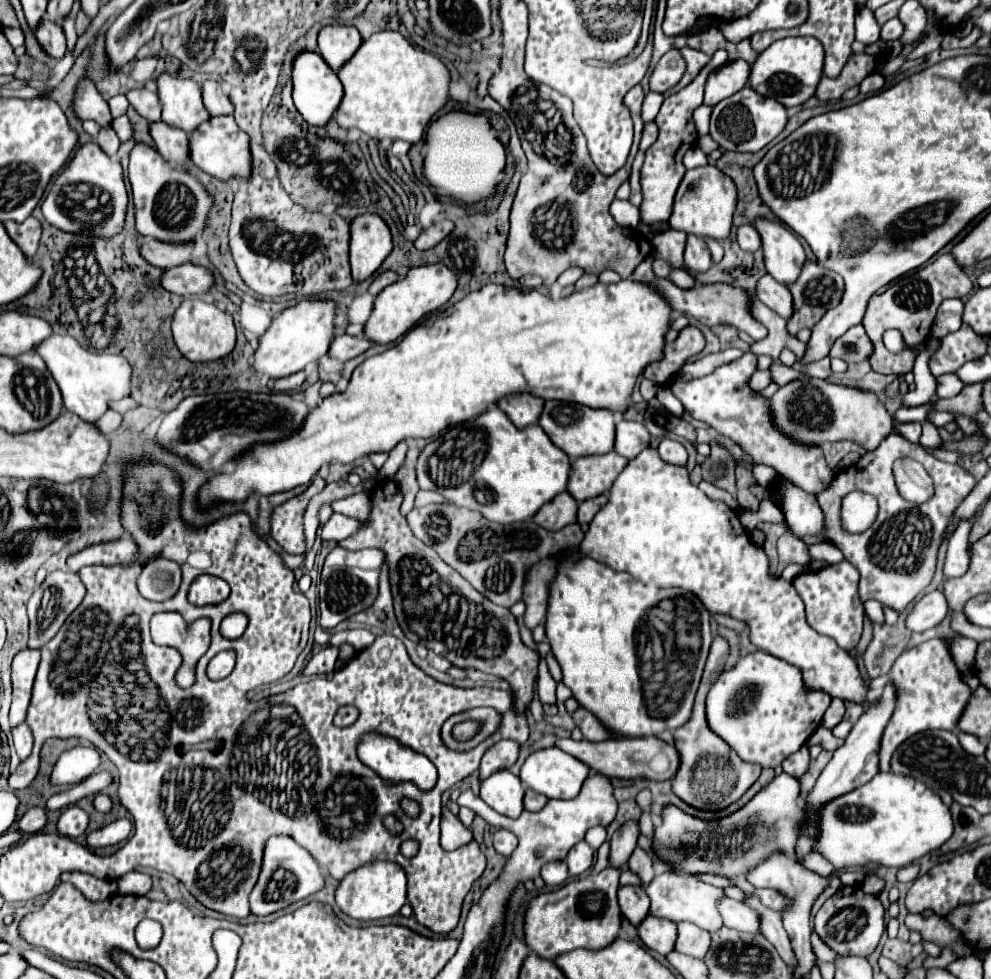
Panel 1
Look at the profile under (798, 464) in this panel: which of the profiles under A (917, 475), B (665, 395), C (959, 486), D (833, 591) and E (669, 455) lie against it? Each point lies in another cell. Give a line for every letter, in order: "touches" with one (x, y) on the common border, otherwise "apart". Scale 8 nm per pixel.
A: apart
B: touches (677, 398)
C: touches (829, 485)
D: apart
E: apart

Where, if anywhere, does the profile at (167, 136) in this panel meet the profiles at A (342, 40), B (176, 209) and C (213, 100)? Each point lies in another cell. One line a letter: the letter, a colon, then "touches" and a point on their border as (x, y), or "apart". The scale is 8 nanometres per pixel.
A: apart
B: touches (167, 161)
C: apart

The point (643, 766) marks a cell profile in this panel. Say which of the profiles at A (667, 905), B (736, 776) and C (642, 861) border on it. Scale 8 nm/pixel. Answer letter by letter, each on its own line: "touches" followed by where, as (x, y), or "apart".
A: apart
B: touches (678, 761)
C: apart

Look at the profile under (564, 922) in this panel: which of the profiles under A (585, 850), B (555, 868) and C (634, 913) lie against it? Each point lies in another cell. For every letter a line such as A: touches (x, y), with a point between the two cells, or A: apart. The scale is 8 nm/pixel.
A: touches (579, 876)
B: touches (559, 886)
C: touches (617, 901)

